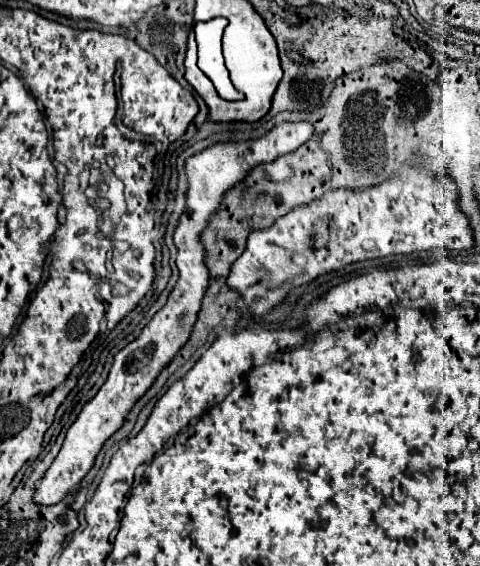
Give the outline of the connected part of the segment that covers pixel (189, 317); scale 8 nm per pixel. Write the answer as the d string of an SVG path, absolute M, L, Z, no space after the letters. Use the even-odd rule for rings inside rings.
M280 123L276 125L266 137L256 141L244 143L216 143L202 153L192 155L186 161L186 175L188 175L188 195L186 195L186 211L180 217L180 225L174 233L174 243L178 247L176 265L180 269L180 279L174 291L168 297L168 303L154 315L154 319L144 327L140 337L128 343L122 351L116 353L108 381L96 393L96 397L86 403L68 429L64 445L56 455L50 469L44 473L42 481L36 485L36 493L32 497L38 505L56 505L72 493L86 473L94 467L94 459L102 445L122 427L126 415L132 411L136 401L152 387L156 377L170 365L174 355L188 343L194 323L198 319L202 297L208 289L208 267L206 267L206 249L200 241L202 231L208 227L210 217L222 207L224 195L236 185L246 179L246 175L260 163L272 163L280 155L296 151L312 137L314 129L310 123Z

